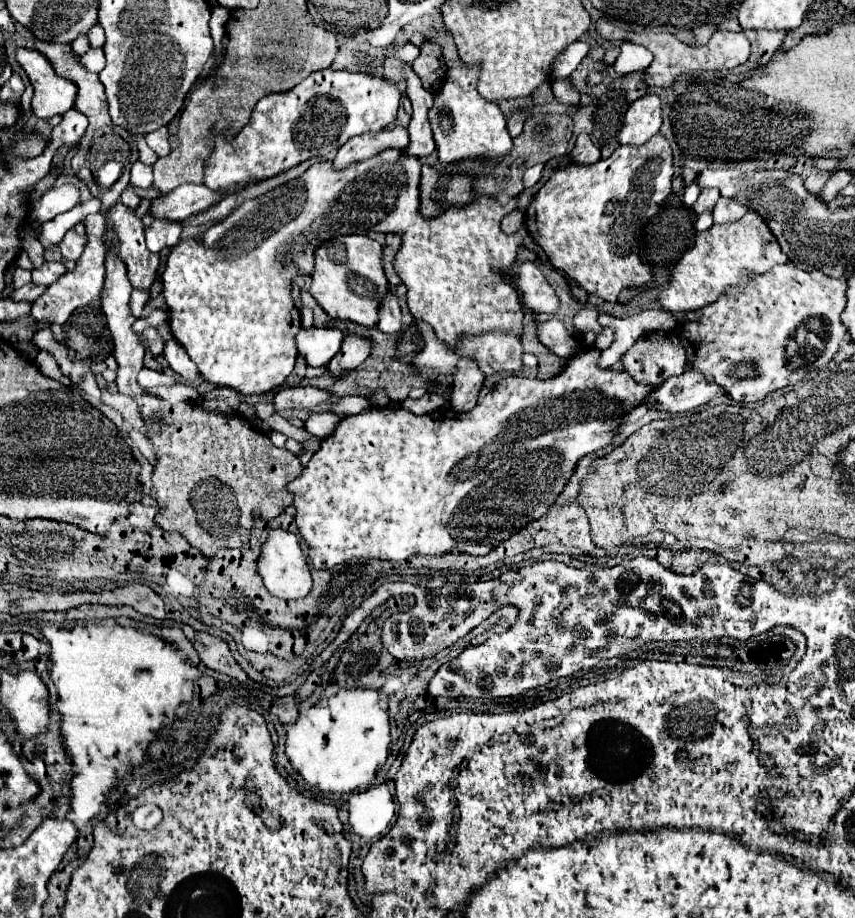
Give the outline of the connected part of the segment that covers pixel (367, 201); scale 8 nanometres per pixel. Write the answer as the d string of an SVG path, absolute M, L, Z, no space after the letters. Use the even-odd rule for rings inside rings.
M393 149L393 151L383 151L381 155L377 155L375 159L369 159L367 163L355 163L355 167L347 167L343 171L335 171L331 161L321 161L321 163L313 163L299 179L293 179L281 187L275 187L273 191L245 201L243 205L239 205L231 215L227 215L223 221L219 221L215 227L211 227L199 241L197 239L187 239L181 241L179 245L173 247L169 259L167 259L167 269L163 273L163 295L167 299L167 305L171 309L171 331L175 335L175 339L185 347L187 355L191 357L191 361L199 367L199 373L205 381L219 385L219 387L231 387L241 395L253 395L253 393L267 393L279 385L285 383L285 379L289 377L289 373L295 367L295 359L297 359L297 349L295 349L295 335L301 329L301 313L295 309L293 301L291 301L291 279L295 275L311 275L313 271L313 251L321 245L321 241L331 239L333 235L351 235L351 233L365 233L365 231L381 231L381 233L395 233L401 237L401 249L395 255L393 267L397 271L397 275L401 277L401 281L407 287L407 305L411 309L413 315L417 315L419 319L431 323L437 339L441 339L447 345L455 345L463 335L481 335L487 331L505 331L505 333L513 333L513 335L523 335L523 309L519 311L519 297L517 291L511 287L511 283L507 283L507 271L511 271L511 265L515 261L515 255L519 246L528 235L525 224L519 231L512 235L507 235L501 231L501 219L507 215L507 209L491 195L481 195L479 199L475 199L473 203L467 205L455 205L449 207L443 215L437 217L423 217L421 215L421 199L419 199L419 179L421 179L421 163L417 157L409 155L403 157L401 151ZM293 247L299 247L299 253L291 253ZM285 257L299 257L299 267ZM227 335L235 335L233 343L229 341Z

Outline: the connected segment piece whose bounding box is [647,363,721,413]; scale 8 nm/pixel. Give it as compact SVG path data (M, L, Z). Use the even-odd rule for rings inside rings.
M687 363L687 371L683 375L671 377L661 387L657 387L655 395L651 395L647 403L661 403L661 409L665 411L683 413L705 405L719 391L719 385L709 383L699 369L693 369L693 363Z

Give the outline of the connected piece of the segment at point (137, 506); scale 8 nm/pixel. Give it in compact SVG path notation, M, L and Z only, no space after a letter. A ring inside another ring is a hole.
M139 501L139 503L131 503L131 505L129 505L127 521L129 521L133 527L149 529L149 527L155 523L155 521L153 521L155 515L157 515L157 507L155 507L155 505L149 505L147 501Z

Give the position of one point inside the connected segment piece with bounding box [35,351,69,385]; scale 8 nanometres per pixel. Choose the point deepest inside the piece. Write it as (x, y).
(45, 361)

